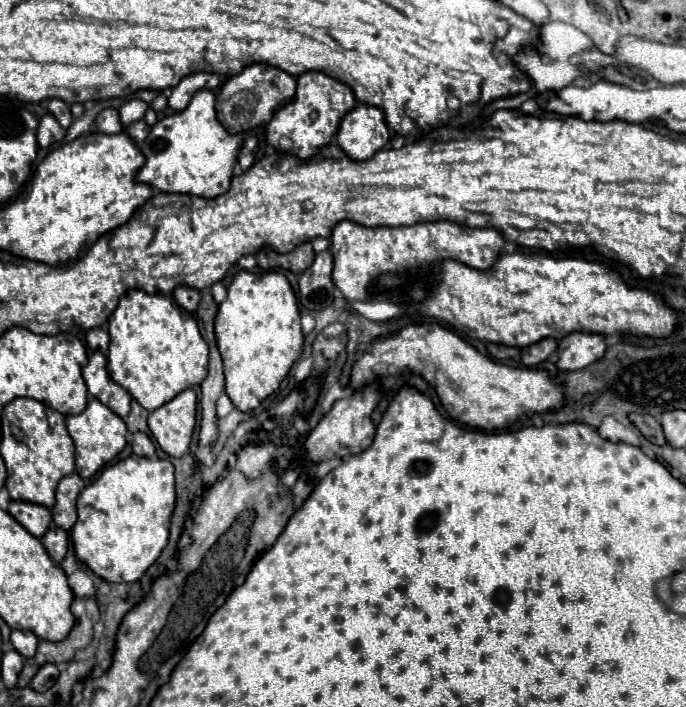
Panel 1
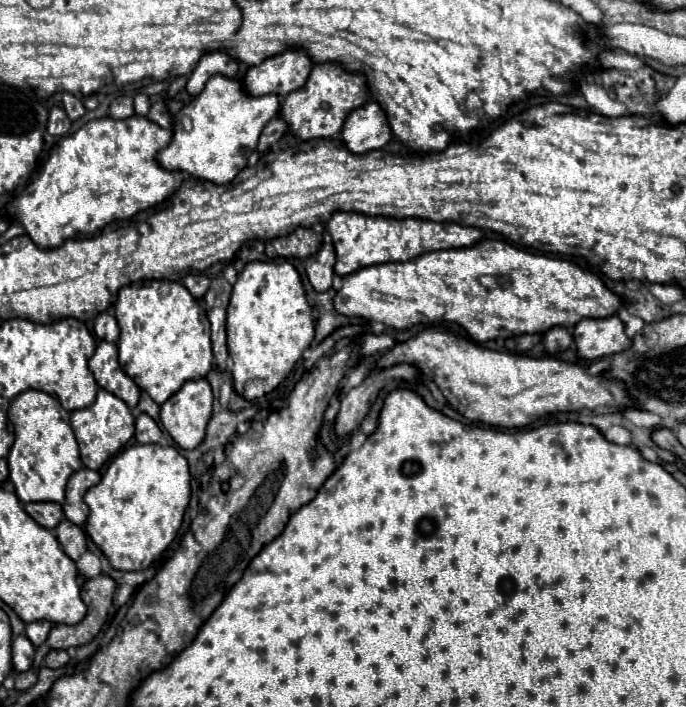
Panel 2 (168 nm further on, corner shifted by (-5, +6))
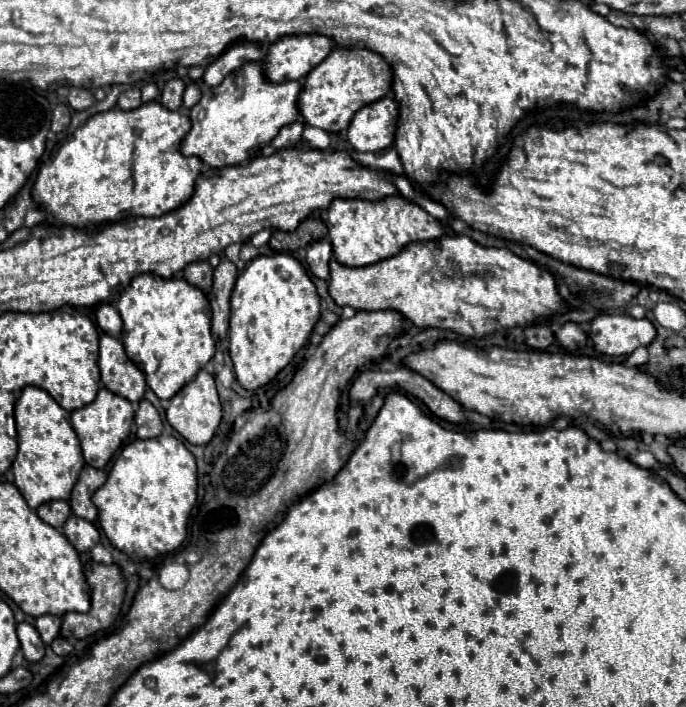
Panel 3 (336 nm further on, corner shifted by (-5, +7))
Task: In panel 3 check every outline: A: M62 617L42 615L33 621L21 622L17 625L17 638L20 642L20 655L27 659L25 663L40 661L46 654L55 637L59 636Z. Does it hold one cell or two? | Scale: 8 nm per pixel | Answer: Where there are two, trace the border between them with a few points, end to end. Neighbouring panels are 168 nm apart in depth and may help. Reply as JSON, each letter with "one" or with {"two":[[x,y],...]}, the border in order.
{"A":{"two":[[32,622],[42,642],[47,647]]}}

